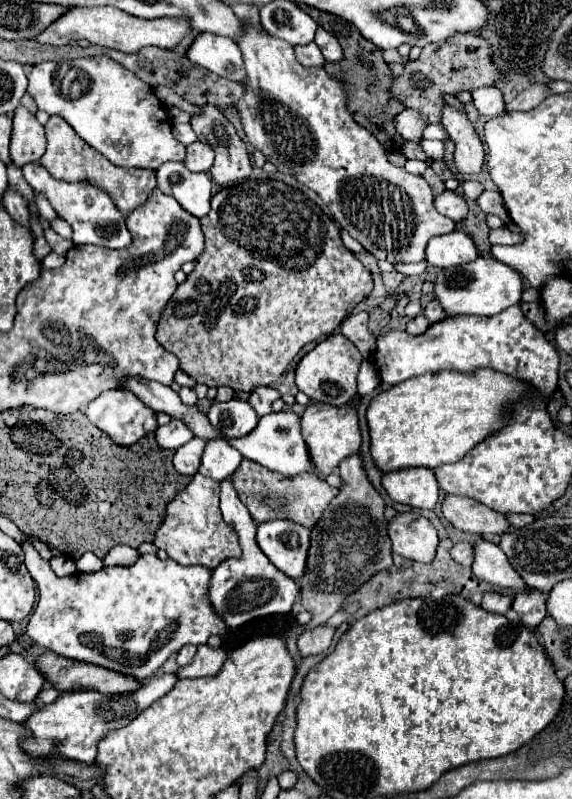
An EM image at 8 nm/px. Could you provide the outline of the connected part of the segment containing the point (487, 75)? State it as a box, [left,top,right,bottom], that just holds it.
[393,33,499,123]

